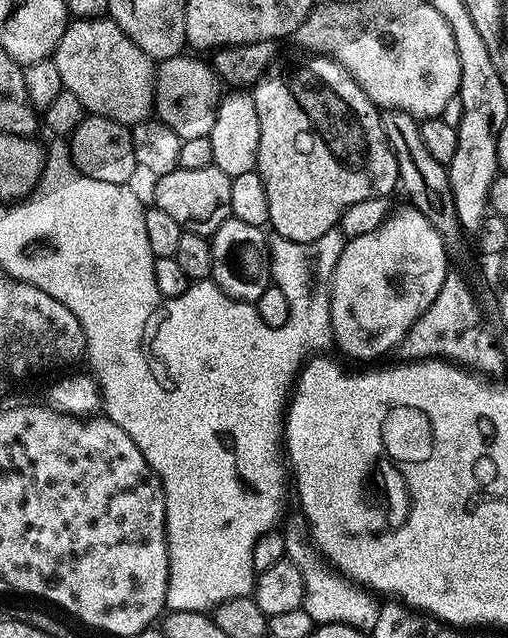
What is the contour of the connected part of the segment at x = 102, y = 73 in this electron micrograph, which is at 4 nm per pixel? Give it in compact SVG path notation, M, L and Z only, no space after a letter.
M108 17L73 19L59 41L52 61L59 65L66 91L83 101L86 112L126 125L143 123L155 111L155 63L115 20Z

